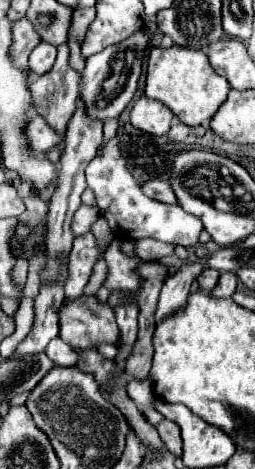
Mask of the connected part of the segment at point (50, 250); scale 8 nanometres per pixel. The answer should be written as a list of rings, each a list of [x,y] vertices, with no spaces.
[[[78,97],[78,105],[76,111],[66,127],[66,141],[64,141],[64,149],[58,161],[58,169],[60,169],[60,177],[58,177],[58,187],[54,189],[54,195],[50,199],[50,211],[48,211],[48,233],[46,233],[46,265],[40,271],[40,291],[34,299],[34,307],[36,307],[36,317],[34,317],[34,325],[32,331],[28,333],[28,337],[24,339],[24,343],[20,343],[16,347],[18,357],[30,355],[30,353],[40,353],[46,349],[46,345],[58,337],[58,305],[64,301],[64,283],[68,279],[68,255],[72,251],[72,241],[74,241],[74,233],[70,229],[72,217],[76,213],[76,209],[80,207],[80,195],[86,189],[86,177],[84,177],[84,169],[86,165],[94,159],[98,145],[102,143],[102,121],[100,119],[92,119],[86,113],[84,101],[82,97]]]

